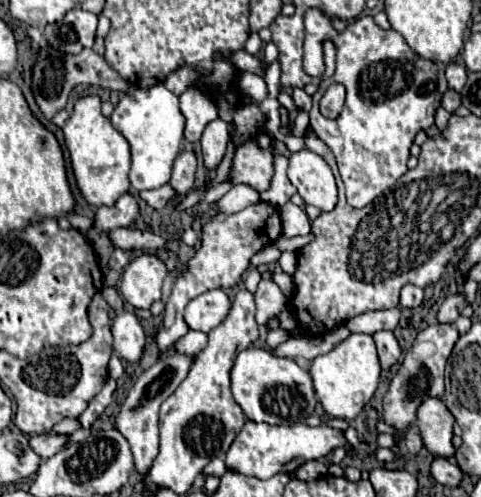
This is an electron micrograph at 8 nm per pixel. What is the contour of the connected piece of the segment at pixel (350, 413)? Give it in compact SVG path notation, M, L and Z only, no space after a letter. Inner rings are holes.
M351 333L345 341L337 343L329 353L315 357L309 367L309 375L313 379L313 387L319 403L331 417L345 419L345 421L355 419L363 411L365 403L369 403L369 399L377 389L379 373L381 373L381 365L379 365L377 349L373 345L373 337L361 333Z

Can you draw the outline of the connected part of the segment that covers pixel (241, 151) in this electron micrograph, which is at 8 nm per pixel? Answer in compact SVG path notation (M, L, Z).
M253 139L235 151L233 171L229 175L233 183L247 183L259 193L269 189L273 177L273 149L259 149Z

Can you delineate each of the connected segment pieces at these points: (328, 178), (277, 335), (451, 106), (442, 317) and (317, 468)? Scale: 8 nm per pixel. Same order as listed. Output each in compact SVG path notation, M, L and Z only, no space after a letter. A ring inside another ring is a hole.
M303 149L289 157L289 181L297 187L297 193L303 197L305 205L319 207L321 211L331 211L337 205L337 185L329 165L313 151Z
M271 329L269 335L267 335L267 343L269 343L269 347L277 347L277 345L281 345L283 341L287 341L289 337L291 337L289 331L283 331L283 329Z
M449 89L449 91L445 93L445 97L443 97L443 107L445 107L449 113L453 113L459 105L461 105L461 95L459 95L459 93L453 93L453 89Z
M461 293L449 295L449 297L443 301L443 305L441 305L439 313L437 313L439 323L455 323L455 319L461 315L463 307L465 307L465 299L463 299Z
M307 461L305 465L301 465L291 477L301 479L301 481L313 481L317 477L325 477L327 475L327 467L321 461Z

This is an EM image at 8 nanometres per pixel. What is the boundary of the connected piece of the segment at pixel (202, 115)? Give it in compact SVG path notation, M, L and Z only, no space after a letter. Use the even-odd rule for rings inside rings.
M189 87L179 99L181 99L181 111L187 119L185 139L189 143L197 143L201 139L201 133L207 127L207 123L211 123L219 117L217 107L209 97L205 97L201 91L197 91L193 87Z

